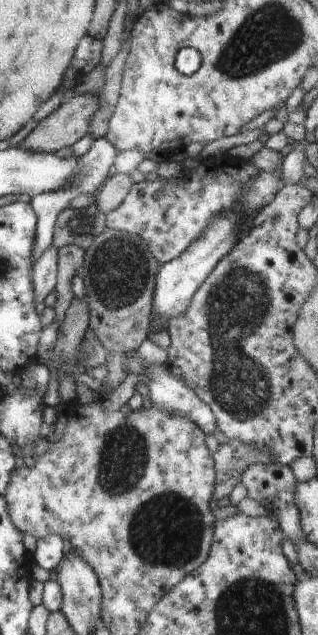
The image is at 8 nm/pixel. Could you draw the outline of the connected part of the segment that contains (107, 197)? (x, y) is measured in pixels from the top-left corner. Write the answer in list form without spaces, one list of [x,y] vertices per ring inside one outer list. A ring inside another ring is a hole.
[[[112,172],[96,193],[96,206],[101,212],[116,210],[134,186],[129,175]]]

